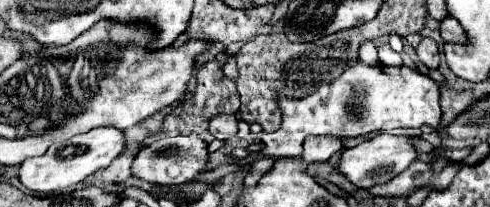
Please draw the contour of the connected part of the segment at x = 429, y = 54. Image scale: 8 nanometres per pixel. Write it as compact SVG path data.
M425 37L415 51L417 51L417 57L421 59L421 63L426 65L429 69L437 69L439 67L440 51L437 41Z

